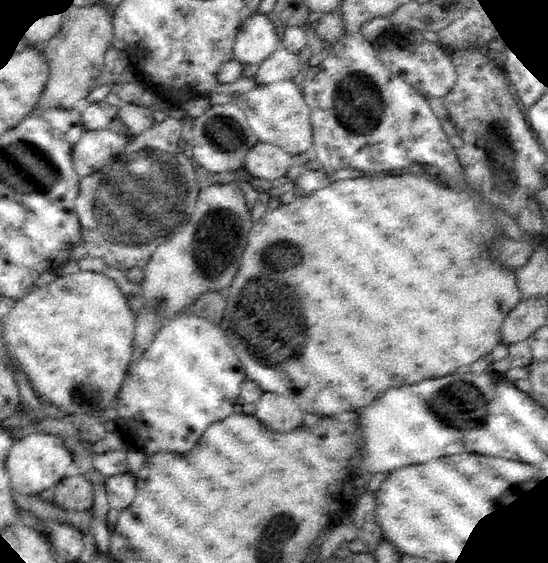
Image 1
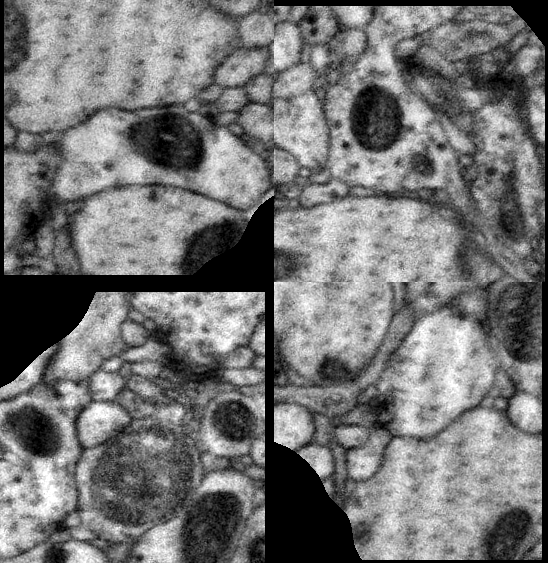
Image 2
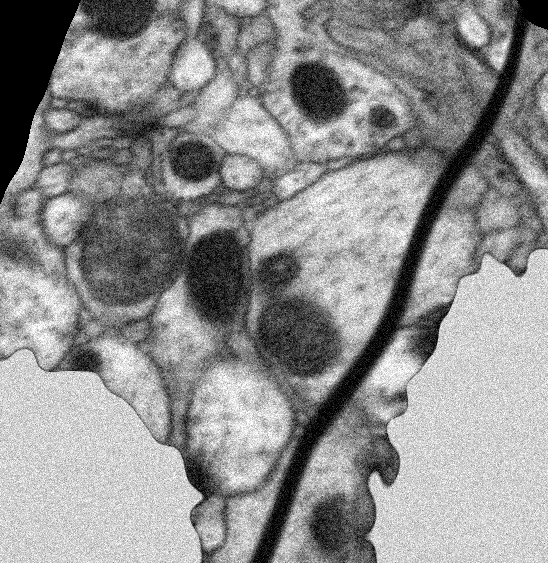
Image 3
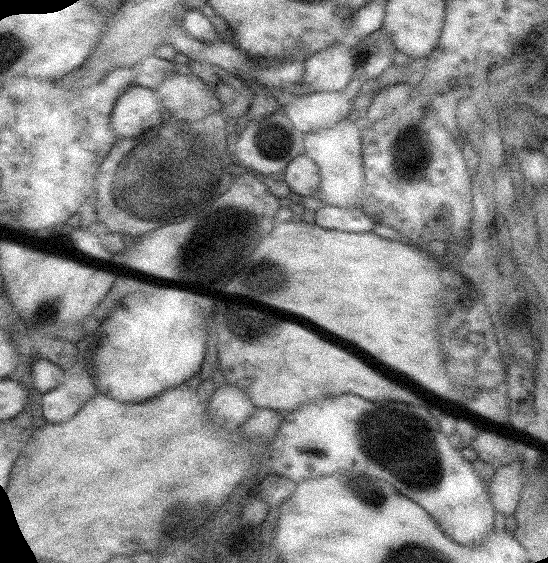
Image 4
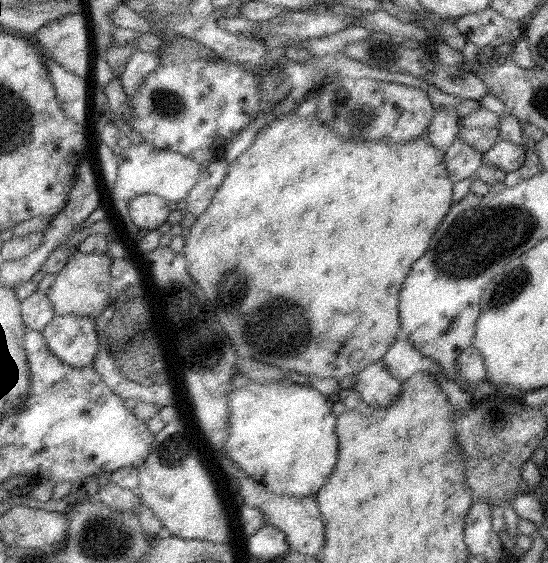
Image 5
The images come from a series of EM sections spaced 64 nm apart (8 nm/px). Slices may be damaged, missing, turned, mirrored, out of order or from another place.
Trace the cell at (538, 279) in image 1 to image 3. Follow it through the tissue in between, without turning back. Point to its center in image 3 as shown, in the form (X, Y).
(496, 210)

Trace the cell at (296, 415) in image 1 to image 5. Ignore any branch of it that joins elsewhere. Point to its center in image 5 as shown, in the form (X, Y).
(378, 388)

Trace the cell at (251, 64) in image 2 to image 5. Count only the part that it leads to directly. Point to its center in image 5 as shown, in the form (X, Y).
(460, 162)

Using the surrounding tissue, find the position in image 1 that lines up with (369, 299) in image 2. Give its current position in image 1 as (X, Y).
(106, 324)

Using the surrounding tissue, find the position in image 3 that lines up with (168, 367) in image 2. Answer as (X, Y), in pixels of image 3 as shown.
(110, 137)

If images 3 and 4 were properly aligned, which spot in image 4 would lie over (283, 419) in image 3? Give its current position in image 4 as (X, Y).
(191, 360)

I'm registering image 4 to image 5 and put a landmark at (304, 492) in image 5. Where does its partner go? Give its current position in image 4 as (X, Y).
(100, 385)

